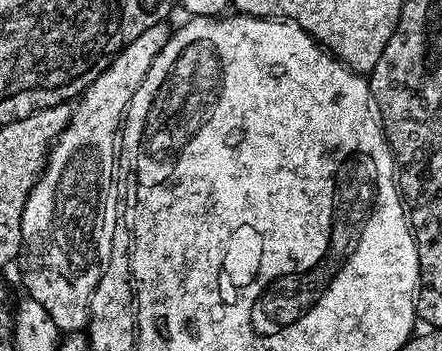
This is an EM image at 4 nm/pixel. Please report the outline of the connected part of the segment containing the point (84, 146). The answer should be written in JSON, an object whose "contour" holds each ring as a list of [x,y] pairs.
{"contour":[[[166,23],[153,25],[144,31],[144,35],[132,39],[132,43],[125,45],[107,64],[106,70],[80,94],[70,114],[70,122],[58,140],[49,146],[46,168],[26,200],[22,216],[22,252],[16,258],[16,266],[22,272],[25,292],[52,315],[52,323],[56,323],[63,334],[77,333],[89,326],[90,300],[106,270],[120,212],[120,189],[114,186],[120,130],[132,95],[136,95],[144,75],[148,75],[148,67],[152,67],[156,55],[160,55],[168,43],[172,32],[168,26]]]}

